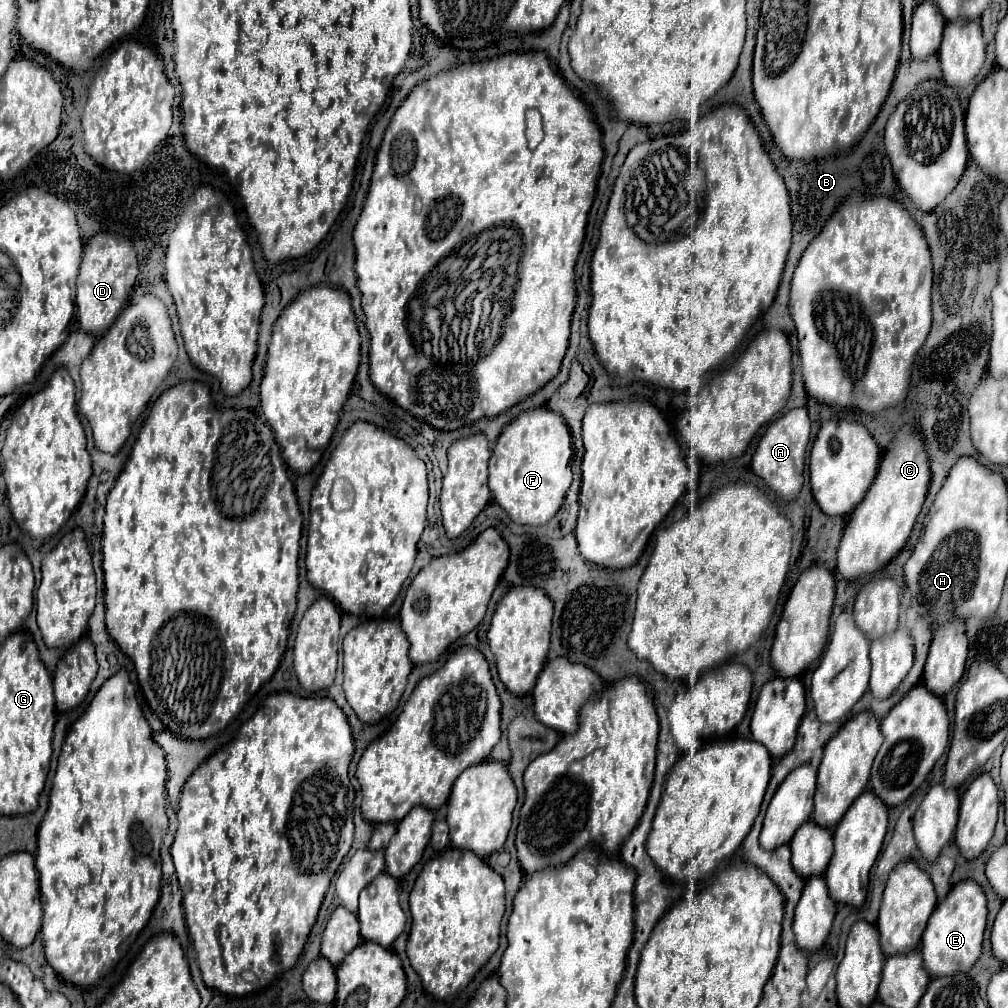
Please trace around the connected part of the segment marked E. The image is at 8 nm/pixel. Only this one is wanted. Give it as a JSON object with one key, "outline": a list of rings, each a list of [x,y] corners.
{"outline":[[[972,879],[954,885],[952,891],[948,893],[948,897],[936,905],[936,911],[932,913],[928,927],[922,935],[920,951],[924,957],[926,971],[932,977],[968,973],[982,953],[986,917],[988,917],[986,895],[980,889],[980,885]]]}

